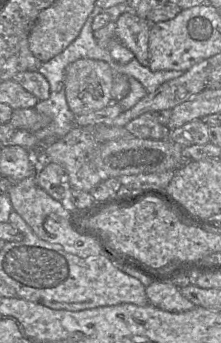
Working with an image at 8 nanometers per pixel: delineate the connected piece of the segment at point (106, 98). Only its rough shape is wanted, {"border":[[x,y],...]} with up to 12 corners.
{"border":[[78,59],[64,72],[74,115],[112,103],[114,74]]}

